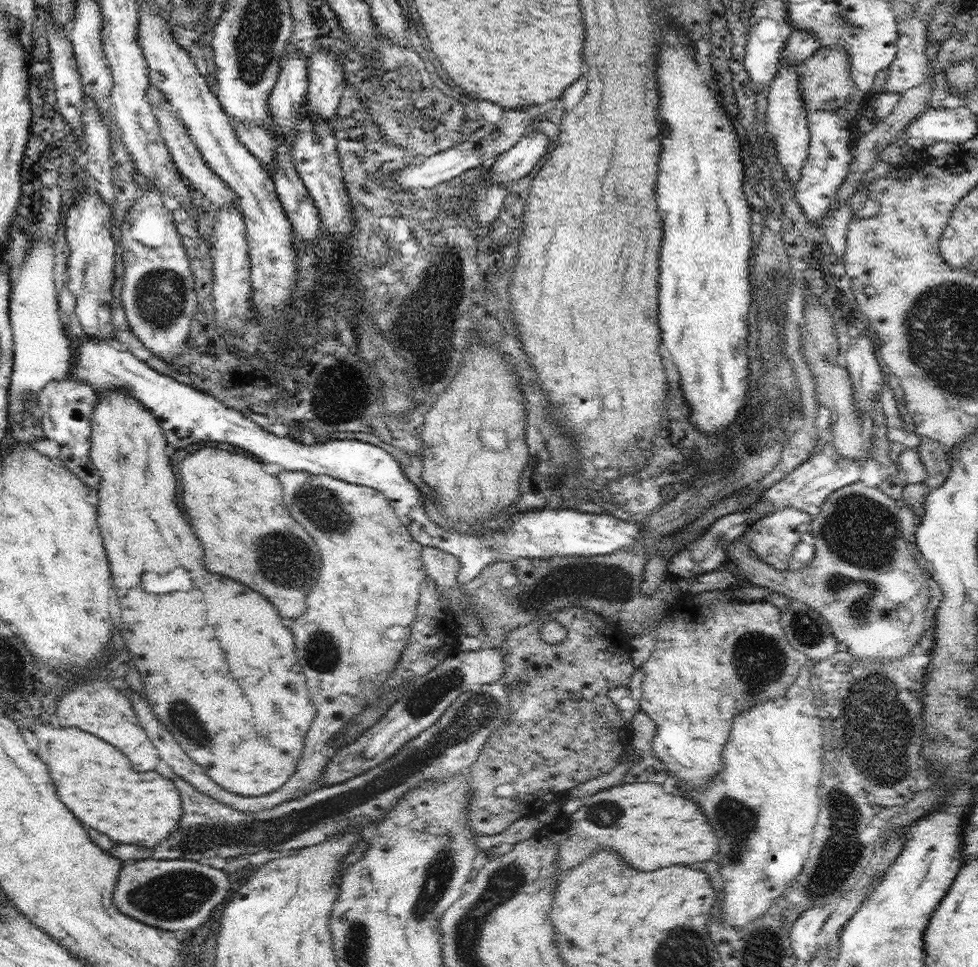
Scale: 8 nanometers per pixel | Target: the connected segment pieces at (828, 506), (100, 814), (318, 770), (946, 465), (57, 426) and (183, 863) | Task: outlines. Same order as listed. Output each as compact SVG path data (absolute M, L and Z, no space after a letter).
M862 481L843 486L828 495L822 508L810 523L809 534L814 536L815 554L807 567L796 572L779 571L760 559L742 539L735 539L726 554L728 561L737 565L746 582L766 587L806 603L818 611L830 625L838 642L846 646L856 659L898 660L918 644L926 632L925 612L930 598L923 570L908 552L906 529L898 520L900 503L888 497L878 487L867 486Z
M34 726L34 734L40 744L38 756L48 766L62 804L74 816L78 816L78 820L82 824L96 828L98 832L110 836L116 842L136 844L136 846L146 846L146 848L154 848L162 840L168 840L172 836L172 832L178 828L180 818L182 818L182 804L180 804L180 794L174 788L172 780L166 780L156 770L154 772L136 772L132 768L130 760L118 748L114 748L108 742L102 742L100 738L94 738L92 734L86 734L78 728Z
M284 470L276 476L283 486L284 506L292 518L298 521L318 544L322 554L320 578L308 596L306 614L286 622L294 632L296 654L302 672L306 676L312 702L318 708L313 720L314 724L306 734L306 742L304 742L302 756L298 758L296 774L292 774L292 778L280 790L258 797L244 797L222 790L210 780L210 776L196 762L192 762L192 759L184 754L184 750L178 746L174 736L154 718L148 702L138 700L140 696L132 696L134 710L142 722L142 727L145 728L152 744L158 748L160 758L172 768L172 772L182 776L185 782L206 797L214 798L222 805L238 810L245 816L277 808L296 797L304 797L323 780L324 768L328 766L326 762L330 762L330 758L338 750L336 738L340 738L346 732L346 726L350 724L352 716L360 714L373 699L376 690L390 678L390 674L394 672L400 660L400 654L406 649L410 638L410 626L416 616L420 587L428 575L421 559L423 546L408 534L404 524L396 516L394 508L390 506L389 500L379 490L360 484L350 484L340 478L324 474L310 474L304 470L300 472Z
M921 442L918 447L926 478L924 482L933 489L940 488L950 474L950 460L948 452L938 442Z
M74 379L50 380L37 396L37 403L42 414L40 419L46 439L60 445L57 462L64 464L78 475L88 487L99 490L101 476L99 470L92 464L90 456L92 412L98 404L96 390L88 382Z
M148 858L148 860L136 860L134 864L122 866L114 890L114 906L132 919L161 930L194 930L208 920L214 908L228 894L230 894L228 870L213 868L204 861L200 864L198 861L191 860Z

